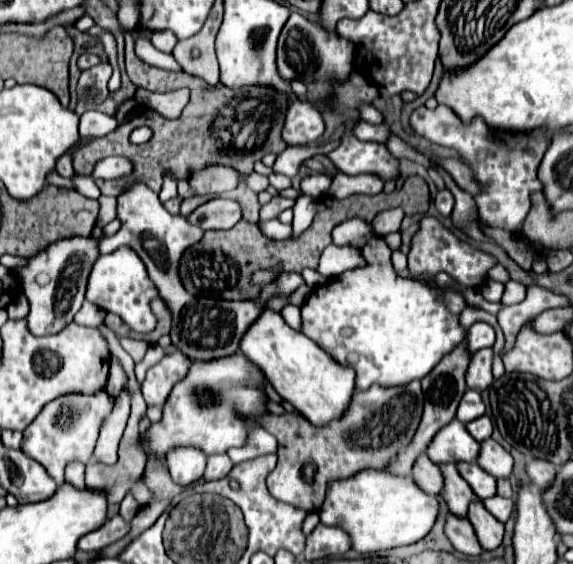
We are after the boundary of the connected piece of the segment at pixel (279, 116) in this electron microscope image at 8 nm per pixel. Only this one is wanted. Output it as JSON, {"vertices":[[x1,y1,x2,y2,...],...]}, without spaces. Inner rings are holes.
{"vertices":[[126,33,126,71,128,71,128,77,132,79,132,83,138,87,158,91,158,93,172,91,178,87,188,87,192,95,190,95,190,103,186,105,184,113,178,119,166,119,160,113,142,107,138,111,138,115,134,117,134,121,116,127,108,137,102,137,102,139,82,145,74,153,74,171,82,173,82,175,92,173,94,165,108,155,120,155,120,157,126,157,132,161,134,171,128,177,112,179,112,181,106,181,106,179,96,181,102,195,116,197,124,187,128,187,136,181,144,181,152,191,158,193,162,187,164,171,172,171,180,179,180,177,190,175,196,169,202,169,204,165,210,165,212,161,216,161,216,157,224,157,224,153,228,153,228,157,236,157,236,161,232,161,230,167,242,165,238,169,248,173,248,171,252,171,254,159,260,159,264,153,278,155,286,149,286,143,282,139,284,119,286,119,288,101,290,101,290,97,286,93,274,91,272,87,266,87,266,85,236,89,238,97,230,99,230,103,224,105,214,119,208,119,208,109,212,109,212,105,220,105,220,101,224,101,224,97,232,97,232,89,226,89,222,83,218,83,216,87,210,87,200,77,194,77,188,73,164,71,164,69,158,69,158,67,152,67,152,65,140,61,138,55,134,53,134,35,132,33],[140,125,150,127,152,137,150,137,150,141,146,141,142,145,132,145,128,141,128,137,130,137,132,129,140,127]]}

